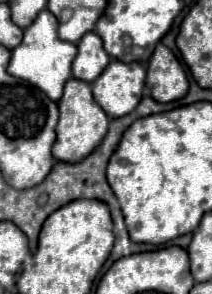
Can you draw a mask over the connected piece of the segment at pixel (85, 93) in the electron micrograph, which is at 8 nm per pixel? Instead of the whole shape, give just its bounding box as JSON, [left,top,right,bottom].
[53,78,109,162]

